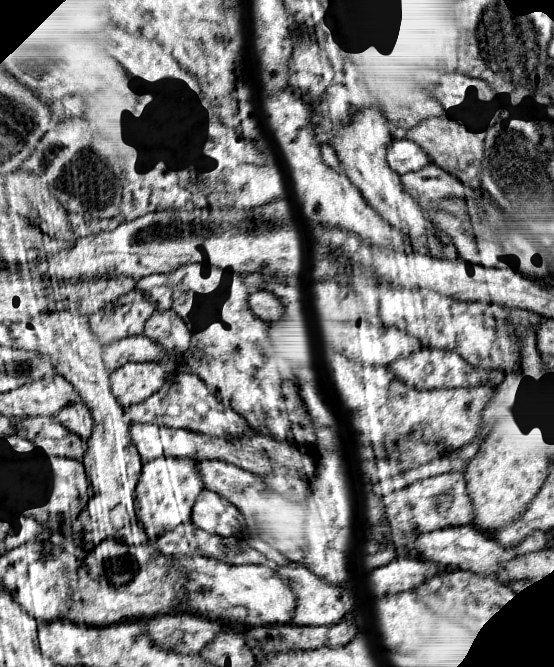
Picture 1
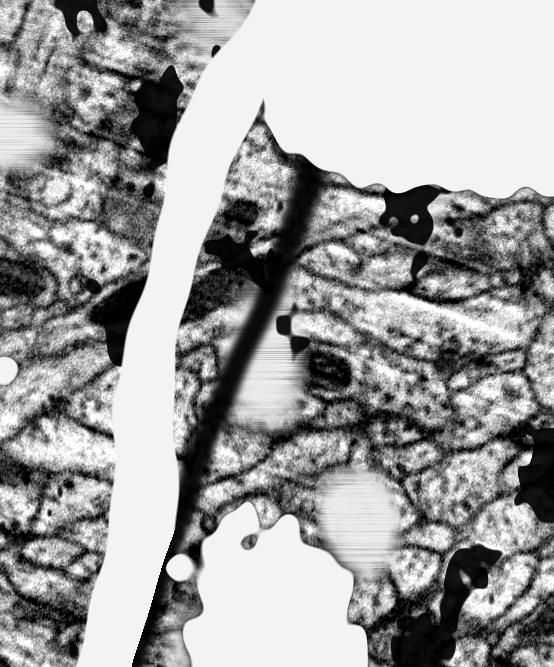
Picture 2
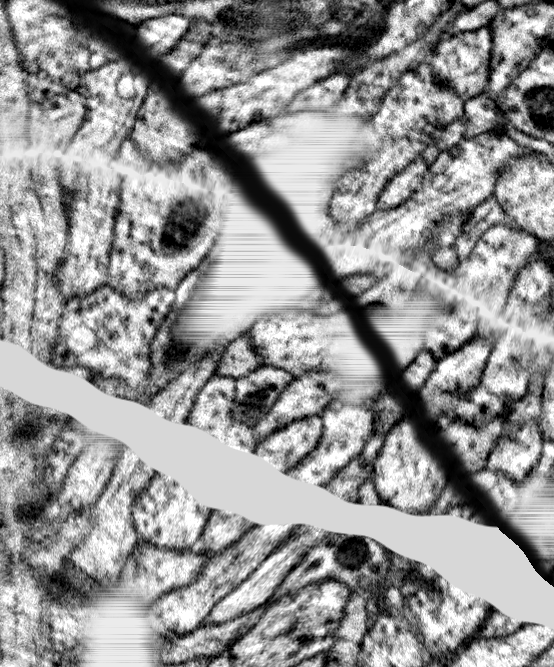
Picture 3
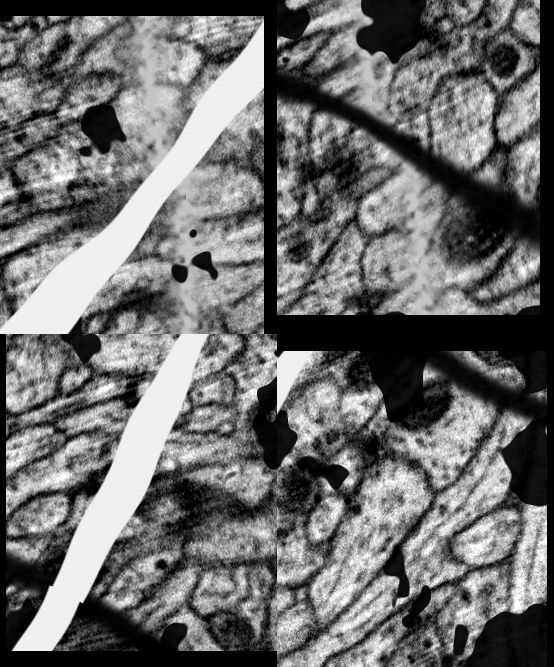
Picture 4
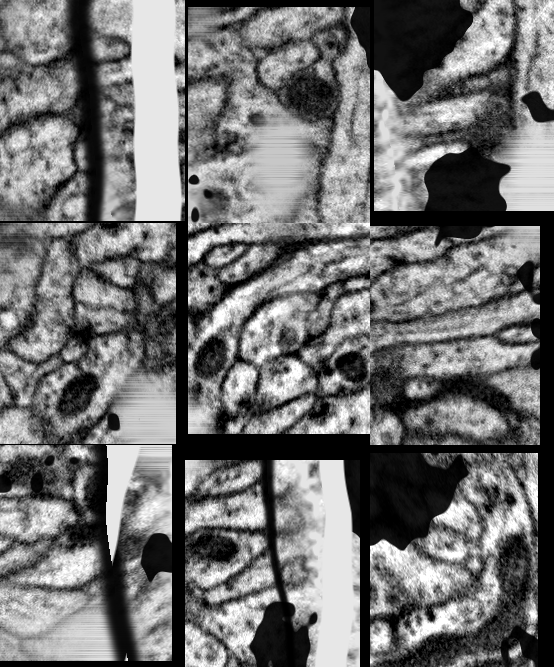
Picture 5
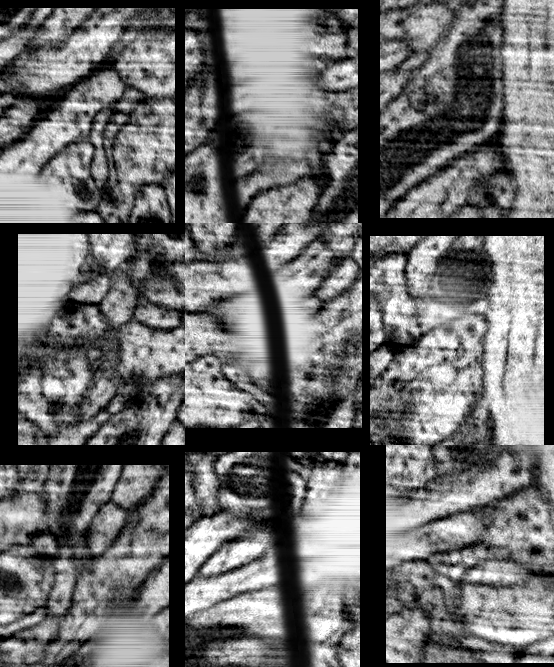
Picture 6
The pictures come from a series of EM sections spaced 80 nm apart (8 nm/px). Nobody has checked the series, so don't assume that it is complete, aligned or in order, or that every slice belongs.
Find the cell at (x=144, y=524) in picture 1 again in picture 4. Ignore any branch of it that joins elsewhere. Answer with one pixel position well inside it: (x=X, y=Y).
(x=460, y=123)

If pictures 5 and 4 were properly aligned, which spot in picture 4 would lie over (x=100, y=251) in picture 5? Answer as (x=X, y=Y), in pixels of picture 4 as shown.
(x=393, y=209)

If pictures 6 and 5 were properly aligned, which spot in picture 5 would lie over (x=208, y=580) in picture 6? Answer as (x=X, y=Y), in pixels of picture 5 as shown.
(x=497, y=343)

